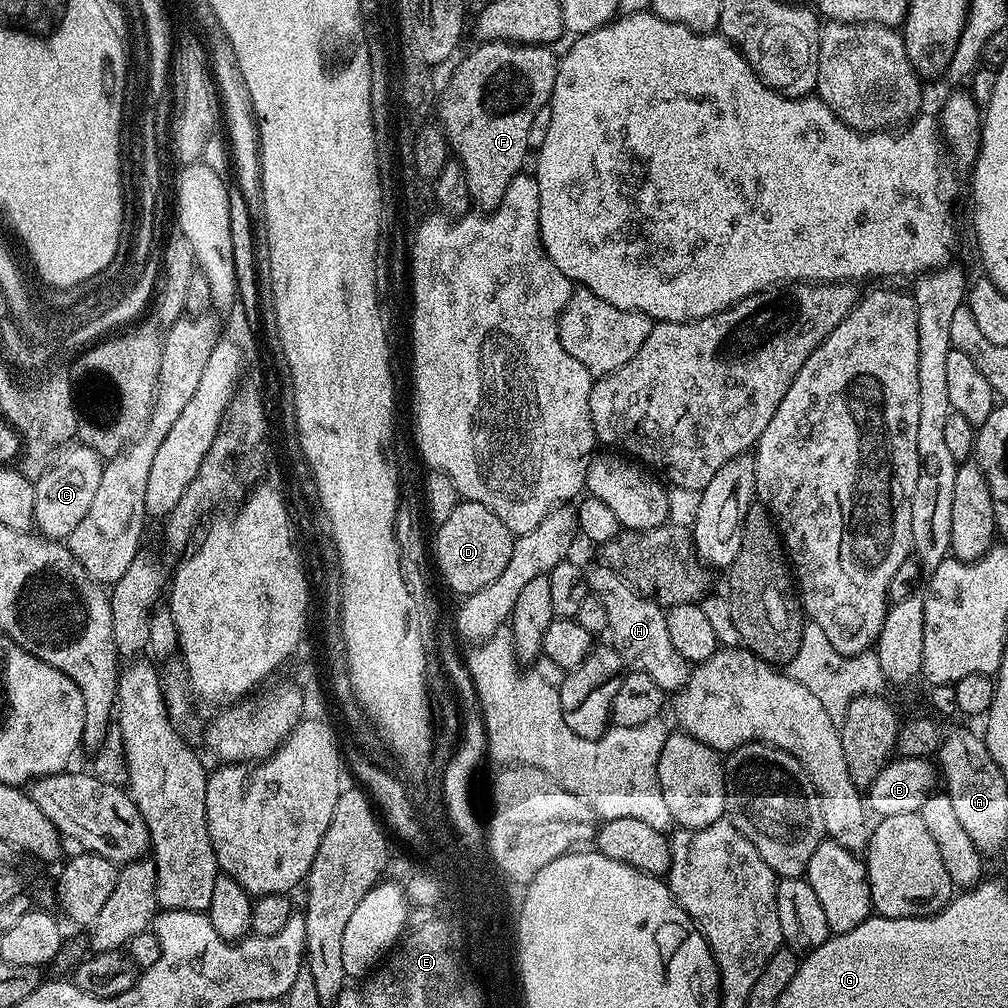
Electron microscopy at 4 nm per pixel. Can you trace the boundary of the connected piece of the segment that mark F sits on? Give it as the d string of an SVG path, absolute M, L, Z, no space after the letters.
M490 40L477 45L469 56L459 57L460 65L453 70L444 93L439 93L438 101L443 105L443 111L438 119L449 149L466 170L466 186L470 186L473 201L484 207L481 209L491 210L502 203L513 178L521 175L522 158L529 150L530 122L534 122L534 114L548 107L551 101L558 56L552 53L551 47L542 44Z

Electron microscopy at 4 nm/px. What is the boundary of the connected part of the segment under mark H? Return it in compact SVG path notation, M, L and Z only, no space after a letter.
M597 562L586 572L588 578L588 591L597 596L606 606L606 622L608 623L607 639L610 638L611 647L615 648L631 671L650 674L654 682L666 694L675 694L684 687L688 681L690 665L678 650L674 650L670 642L670 634L666 631L665 609L646 597L638 596L629 588L627 581L623 580L603 562Z

